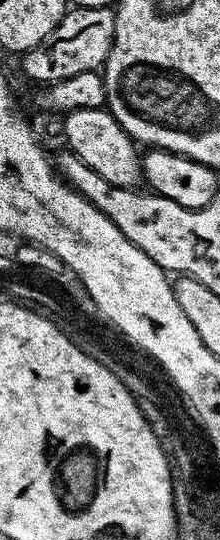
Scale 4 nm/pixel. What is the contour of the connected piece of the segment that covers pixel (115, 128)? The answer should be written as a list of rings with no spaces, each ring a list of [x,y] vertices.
[[[103,107],[75,109],[68,112],[62,119],[64,119],[63,137],[67,140],[66,148],[79,156],[81,163],[93,167],[93,171],[97,171],[97,175],[109,179],[109,183],[119,187],[130,189],[140,184],[138,181],[141,181],[143,177],[140,150],[110,111]]]

